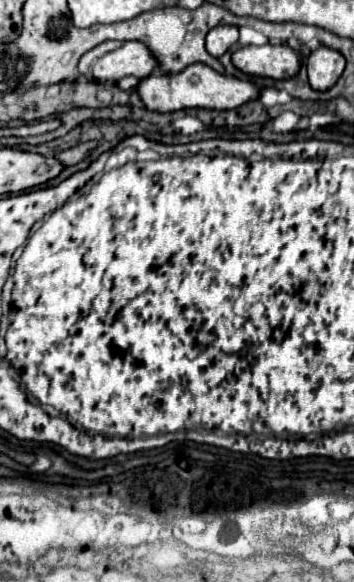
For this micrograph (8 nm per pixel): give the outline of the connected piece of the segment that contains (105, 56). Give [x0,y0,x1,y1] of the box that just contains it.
[78,41,156,83]

